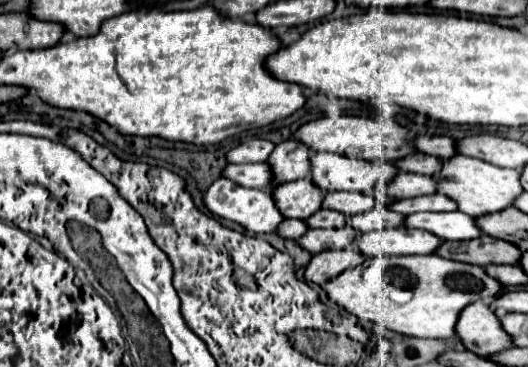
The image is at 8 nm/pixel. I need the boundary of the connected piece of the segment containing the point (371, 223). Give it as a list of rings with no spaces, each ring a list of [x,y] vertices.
[[[372,209],[372,211],[348,217],[348,225],[358,233],[368,233],[368,231],[386,229],[386,227],[400,227],[402,221],[404,221],[404,215],[394,213],[390,209]]]

